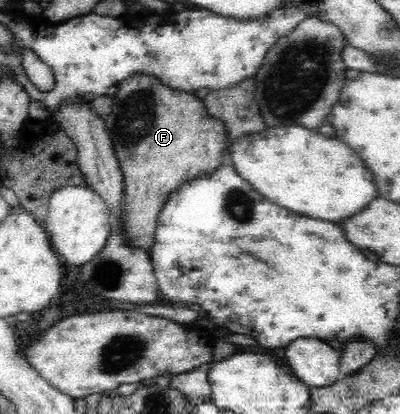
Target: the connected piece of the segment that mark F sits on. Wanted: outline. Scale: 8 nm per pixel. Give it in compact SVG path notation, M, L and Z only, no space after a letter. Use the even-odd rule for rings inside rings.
M131 72L121 80L111 112L107 113L104 121L125 176L125 196L131 209L126 228L135 243L149 252L155 219L166 196L192 178L212 174L223 163L225 150L230 144L227 125L219 117L210 115L203 99L197 97L195 91L173 88L152 72Z

